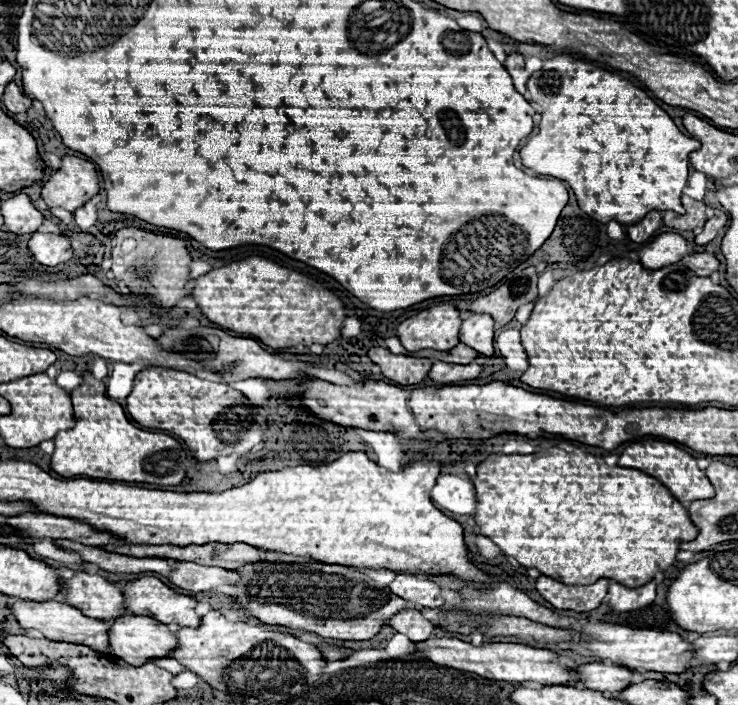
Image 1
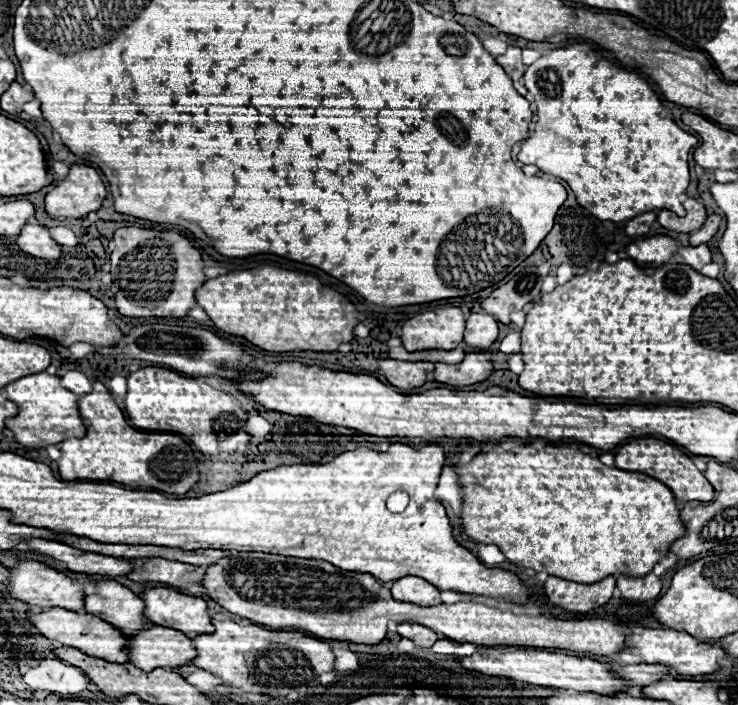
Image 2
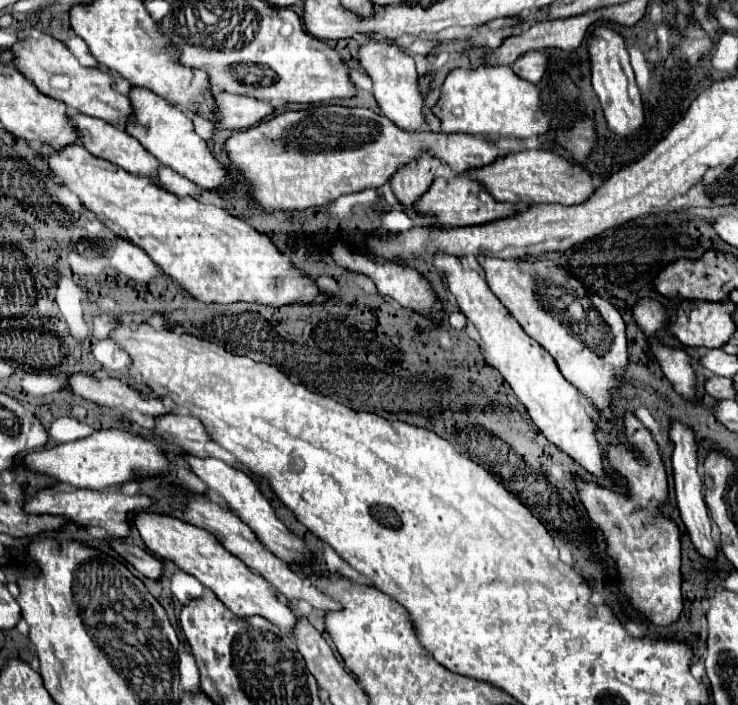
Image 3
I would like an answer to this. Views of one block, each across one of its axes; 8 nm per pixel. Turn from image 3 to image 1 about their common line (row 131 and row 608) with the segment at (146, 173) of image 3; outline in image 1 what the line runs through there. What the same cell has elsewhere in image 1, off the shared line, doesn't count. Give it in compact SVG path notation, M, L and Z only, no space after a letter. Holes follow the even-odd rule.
M76 572L68 580L60 580L62 598L82 614L98 620L112 620L126 612L122 590L98 574Z

